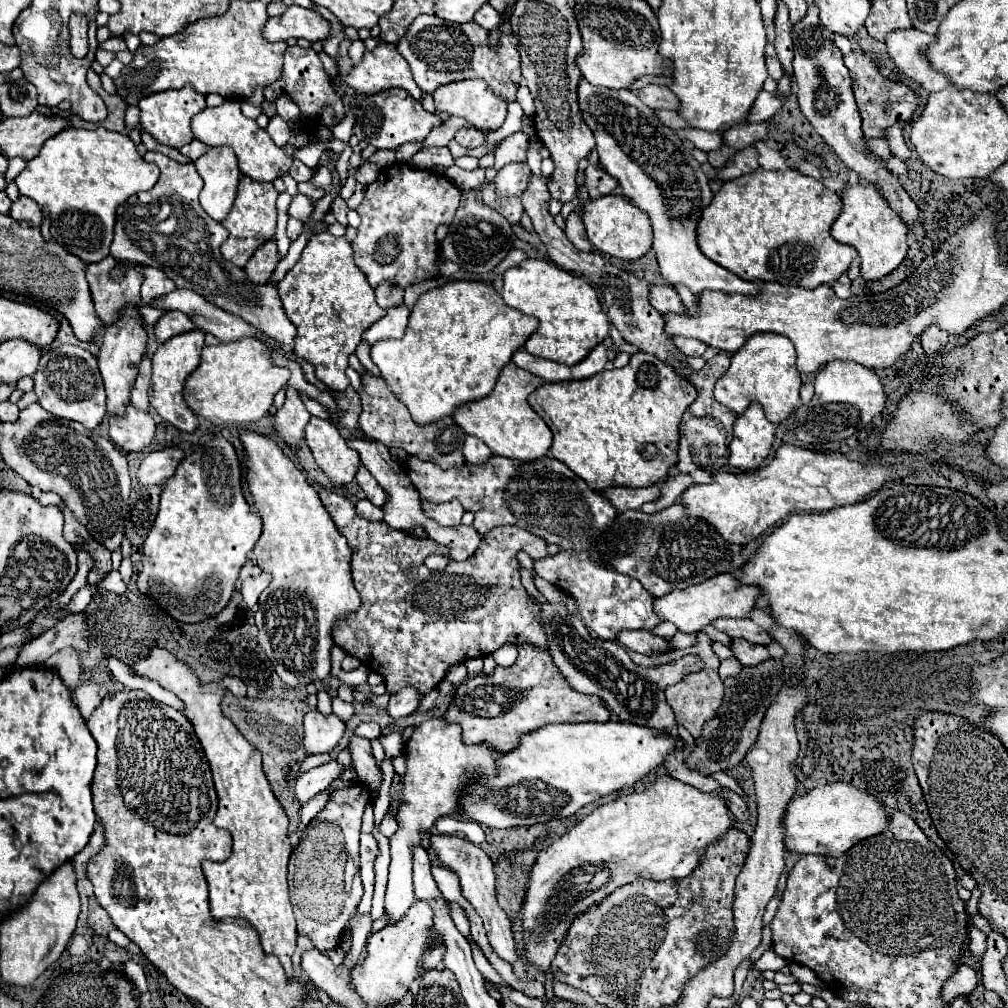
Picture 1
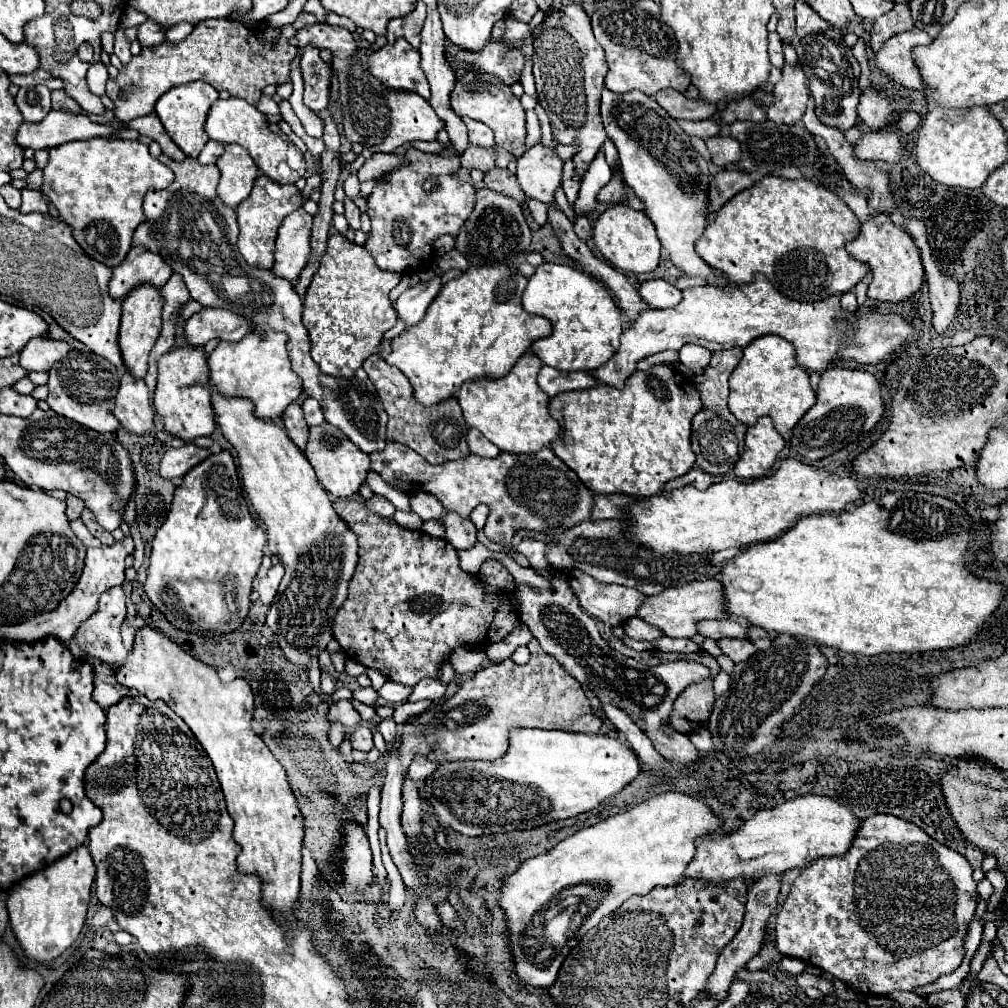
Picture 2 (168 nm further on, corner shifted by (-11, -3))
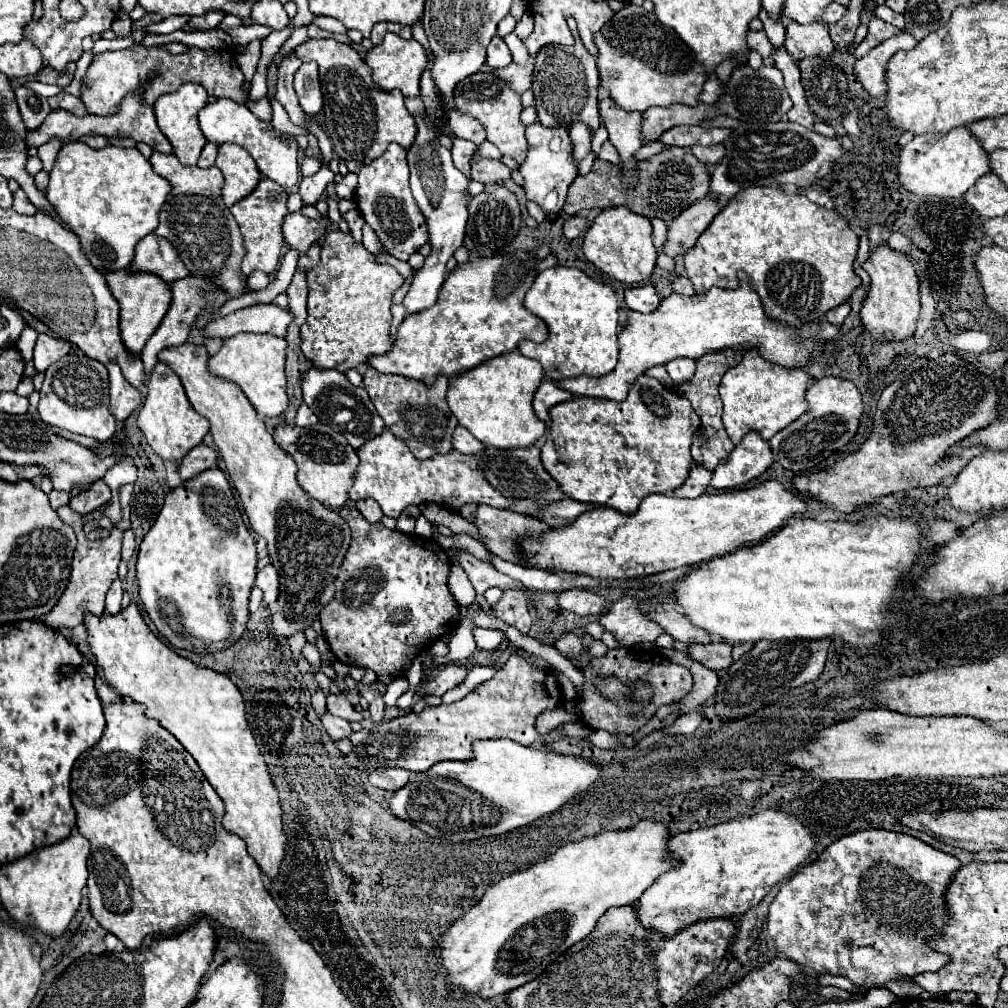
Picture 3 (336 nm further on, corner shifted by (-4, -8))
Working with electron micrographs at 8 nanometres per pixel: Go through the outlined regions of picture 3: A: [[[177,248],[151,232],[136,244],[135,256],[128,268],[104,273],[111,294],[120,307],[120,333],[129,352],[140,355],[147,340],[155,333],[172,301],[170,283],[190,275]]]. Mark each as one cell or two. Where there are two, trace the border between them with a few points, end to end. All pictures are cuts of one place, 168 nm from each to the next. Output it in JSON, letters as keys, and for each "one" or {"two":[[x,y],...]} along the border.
{"A":{"two":[[129,268],[156,273],[165,282],[169,283]]}}

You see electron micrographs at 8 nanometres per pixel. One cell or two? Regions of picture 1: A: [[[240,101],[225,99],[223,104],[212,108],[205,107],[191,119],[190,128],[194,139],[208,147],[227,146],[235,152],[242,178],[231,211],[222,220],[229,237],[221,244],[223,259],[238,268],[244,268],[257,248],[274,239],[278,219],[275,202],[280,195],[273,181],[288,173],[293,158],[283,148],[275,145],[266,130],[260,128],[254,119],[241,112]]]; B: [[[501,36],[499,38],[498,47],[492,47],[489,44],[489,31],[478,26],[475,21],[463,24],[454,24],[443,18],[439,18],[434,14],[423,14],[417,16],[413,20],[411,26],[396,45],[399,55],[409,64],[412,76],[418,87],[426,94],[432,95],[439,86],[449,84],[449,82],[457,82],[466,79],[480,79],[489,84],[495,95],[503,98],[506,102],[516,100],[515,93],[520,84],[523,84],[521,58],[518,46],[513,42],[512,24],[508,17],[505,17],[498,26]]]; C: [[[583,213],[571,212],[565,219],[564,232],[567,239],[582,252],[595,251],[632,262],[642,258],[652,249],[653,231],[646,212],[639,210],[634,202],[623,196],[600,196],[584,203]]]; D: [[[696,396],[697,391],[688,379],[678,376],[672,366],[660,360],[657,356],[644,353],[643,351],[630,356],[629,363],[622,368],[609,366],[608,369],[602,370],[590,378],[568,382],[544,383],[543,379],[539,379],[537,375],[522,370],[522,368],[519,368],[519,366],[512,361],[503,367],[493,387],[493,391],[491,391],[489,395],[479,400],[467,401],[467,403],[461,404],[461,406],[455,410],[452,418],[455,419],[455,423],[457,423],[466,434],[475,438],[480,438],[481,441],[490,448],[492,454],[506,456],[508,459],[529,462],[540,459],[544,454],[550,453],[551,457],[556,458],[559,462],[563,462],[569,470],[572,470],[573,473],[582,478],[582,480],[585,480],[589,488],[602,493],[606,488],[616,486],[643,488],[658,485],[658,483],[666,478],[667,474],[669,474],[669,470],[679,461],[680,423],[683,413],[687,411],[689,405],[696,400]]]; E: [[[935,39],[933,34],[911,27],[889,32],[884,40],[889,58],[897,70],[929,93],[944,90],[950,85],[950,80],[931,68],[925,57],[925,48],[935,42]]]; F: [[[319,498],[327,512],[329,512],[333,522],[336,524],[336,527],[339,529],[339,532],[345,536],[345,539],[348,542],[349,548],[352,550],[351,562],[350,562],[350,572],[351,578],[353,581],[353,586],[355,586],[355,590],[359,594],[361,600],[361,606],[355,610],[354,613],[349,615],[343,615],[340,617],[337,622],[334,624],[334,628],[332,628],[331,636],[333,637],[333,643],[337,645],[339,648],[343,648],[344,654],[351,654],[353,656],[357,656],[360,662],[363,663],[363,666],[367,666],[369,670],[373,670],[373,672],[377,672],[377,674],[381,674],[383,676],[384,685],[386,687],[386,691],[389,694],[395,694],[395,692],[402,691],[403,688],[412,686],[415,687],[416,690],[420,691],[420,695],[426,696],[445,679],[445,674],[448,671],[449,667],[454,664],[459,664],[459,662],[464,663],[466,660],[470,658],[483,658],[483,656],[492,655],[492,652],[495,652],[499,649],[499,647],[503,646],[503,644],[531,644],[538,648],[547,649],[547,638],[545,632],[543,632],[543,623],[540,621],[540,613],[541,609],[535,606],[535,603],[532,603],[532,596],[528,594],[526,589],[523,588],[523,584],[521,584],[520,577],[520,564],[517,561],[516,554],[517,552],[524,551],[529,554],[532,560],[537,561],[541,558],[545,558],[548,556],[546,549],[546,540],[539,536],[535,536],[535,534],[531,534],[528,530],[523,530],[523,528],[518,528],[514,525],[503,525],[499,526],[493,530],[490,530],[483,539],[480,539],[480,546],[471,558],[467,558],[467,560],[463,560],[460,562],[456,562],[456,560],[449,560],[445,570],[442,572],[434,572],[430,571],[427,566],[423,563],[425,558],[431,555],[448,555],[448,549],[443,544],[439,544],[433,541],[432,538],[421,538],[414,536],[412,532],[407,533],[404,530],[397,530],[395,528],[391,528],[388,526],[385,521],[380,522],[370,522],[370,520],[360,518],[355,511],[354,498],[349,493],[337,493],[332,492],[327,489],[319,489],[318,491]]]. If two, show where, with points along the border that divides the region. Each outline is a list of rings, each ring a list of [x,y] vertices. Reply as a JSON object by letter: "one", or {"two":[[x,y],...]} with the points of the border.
{"A":{"two":[[242,175],[246,174],[257,181],[272,183]]},"B":"one","C":{"two":[[580,214],[588,242],[595,250]]},"D":{"two":[[543,384],[539,385],[527,400],[550,429],[552,442],[549,452]]},"E":"one","F":"one"}

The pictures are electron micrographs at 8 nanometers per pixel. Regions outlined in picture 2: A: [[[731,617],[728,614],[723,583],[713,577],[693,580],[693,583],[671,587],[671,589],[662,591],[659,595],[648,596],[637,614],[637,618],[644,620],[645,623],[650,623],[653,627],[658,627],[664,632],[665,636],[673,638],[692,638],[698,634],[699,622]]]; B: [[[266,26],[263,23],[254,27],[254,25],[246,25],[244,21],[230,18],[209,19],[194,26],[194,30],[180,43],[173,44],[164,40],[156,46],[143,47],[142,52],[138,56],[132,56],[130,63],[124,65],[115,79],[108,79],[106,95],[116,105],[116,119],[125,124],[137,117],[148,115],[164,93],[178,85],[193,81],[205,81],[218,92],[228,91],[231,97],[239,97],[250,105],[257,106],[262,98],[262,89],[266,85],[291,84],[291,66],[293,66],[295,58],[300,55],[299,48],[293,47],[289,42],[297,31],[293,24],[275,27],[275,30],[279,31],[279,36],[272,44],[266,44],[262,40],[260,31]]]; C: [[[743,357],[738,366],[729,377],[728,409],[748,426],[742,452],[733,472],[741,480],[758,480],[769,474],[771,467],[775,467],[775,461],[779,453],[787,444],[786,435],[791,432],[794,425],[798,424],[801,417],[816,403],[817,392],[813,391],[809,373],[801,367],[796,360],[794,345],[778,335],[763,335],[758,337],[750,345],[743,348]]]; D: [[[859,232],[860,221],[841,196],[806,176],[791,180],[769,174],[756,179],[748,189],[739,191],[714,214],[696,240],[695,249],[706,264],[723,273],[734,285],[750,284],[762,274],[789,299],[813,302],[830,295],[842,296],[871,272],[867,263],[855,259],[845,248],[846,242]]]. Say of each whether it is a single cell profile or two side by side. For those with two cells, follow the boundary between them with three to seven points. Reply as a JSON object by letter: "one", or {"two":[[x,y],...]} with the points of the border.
{"A":"one","B":"one","C":{"two":[[748,427],[760,416],[766,415],[773,422],[773,426],[784,436]]},"D":"one"}

